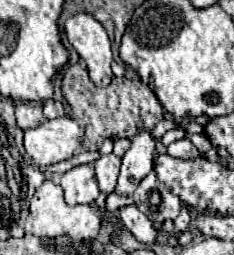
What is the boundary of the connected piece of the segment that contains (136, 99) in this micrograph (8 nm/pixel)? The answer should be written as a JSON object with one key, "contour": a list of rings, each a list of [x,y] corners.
{"contour":[[[74,64],[66,70],[64,78],[62,78],[62,94],[66,98],[66,102],[70,104],[72,108],[72,116],[76,118],[76,122],[84,128],[85,136],[82,140],[82,146],[87,151],[97,151],[102,142],[106,138],[112,138],[112,140],[118,140],[118,138],[132,138],[132,134],[136,134],[136,130],[152,130],[163,118],[164,109],[162,104],[156,98],[156,95],[150,90],[150,88],[143,82],[129,80],[126,77],[113,77],[109,86],[106,88],[100,88],[96,86],[90,76],[88,76],[88,70],[84,64]]]}

